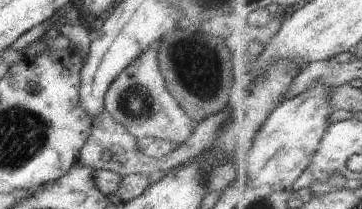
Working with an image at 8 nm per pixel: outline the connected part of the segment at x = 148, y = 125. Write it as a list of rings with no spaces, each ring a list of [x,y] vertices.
[[[157,42],[134,58],[126,69],[114,78],[104,94],[104,109],[114,122],[122,124],[130,136],[136,138],[150,138],[152,140],[166,140],[168,144],[178,147],[188,139],[194,124],[177,101],[168,93],[162,74],[156,62]]]

